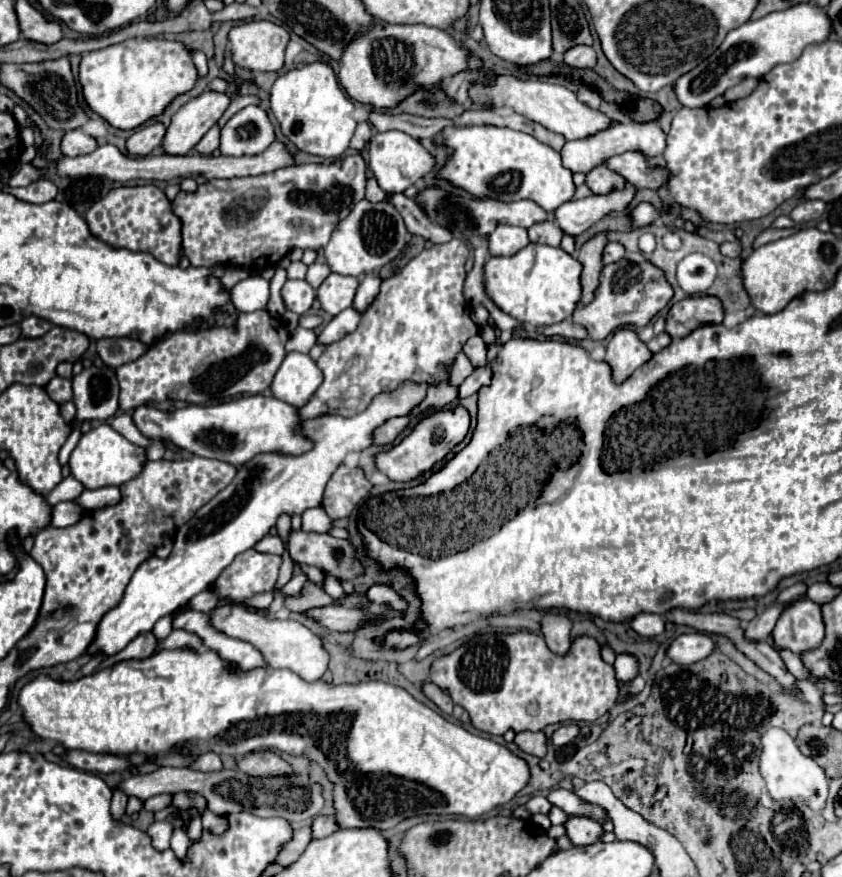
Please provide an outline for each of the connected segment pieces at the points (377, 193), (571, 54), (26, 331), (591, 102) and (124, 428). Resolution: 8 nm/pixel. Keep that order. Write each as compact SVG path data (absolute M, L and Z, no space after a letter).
M371 177L367 181L367 189L365 189L365 199L369 199L371 203L379 203L379 201L385 201L385 191L381 191L381 187L377 187L377 181Z
M581 45L581 47L573 47L563 55L563 61L569 67L577 67L577 69L593 69L597 65L597 55L593 51L593 47Z
M27 317L27 319L23 319L21 323L19 323L19 327L21 327L21 335L23 337L41 337L41 335L45 335L53 325L49 323L49 321L45 321L45 319L41 319L41 317Z
M581 87L579 93L577 93L577 99L585 105L589 105L591 109L599 109L599 103L601 103L601 95L597 95L597 91L589 89L589 87Z
M121 413L121 415L113 417L113 419L109 421L109 425L115 427L115 431L119 431L125 439L129 439L131 443L135 443L135 445L139 445L139 447L145 447L145 445L151 443L151 439L145 439L145 437L137 431L137 427L133 427L133 421L131 421L131 415L129 415L129 413Z

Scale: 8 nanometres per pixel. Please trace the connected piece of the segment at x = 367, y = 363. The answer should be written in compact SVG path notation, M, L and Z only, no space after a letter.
M453 237L449 243L423 249L399 273L385 279L375 301L361 315L359 327L343 339L327 345L325 353L317 359L317 367L323 373L323 383L313 393L313 397L297 409L299 417L309 419L329 411L337 411L339 415L357 415L371 403L373 395L391 391L393 387L397 387L397 383L401 383L401 379L433 379L433 385L449 379L449 371L441 371L439 363L451 365L469 335L477 335L481 331L471 321L471 307L463 297L467 257L469 249L465 241Z

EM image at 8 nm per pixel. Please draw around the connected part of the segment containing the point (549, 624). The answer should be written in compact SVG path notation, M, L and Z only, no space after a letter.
M545 613L543 621L543 635L547 639L547 647L557 653L565 655L571 647L571 621L565 613Z

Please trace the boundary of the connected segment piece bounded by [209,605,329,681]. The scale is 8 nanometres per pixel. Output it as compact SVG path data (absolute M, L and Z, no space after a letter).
M223 605L223 607L215 607L209 611L209 623L217 631L221 631L233 639L241 639L241 641L251 643L255 649L261 651L263 659L275 669L289 669L305 681L317 681L327 671L329 655L323 649L321 639L297 621L267 619L265 615L253 613L241 605L235 605L235 607Z

